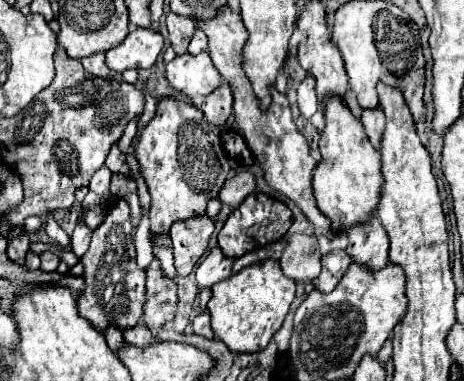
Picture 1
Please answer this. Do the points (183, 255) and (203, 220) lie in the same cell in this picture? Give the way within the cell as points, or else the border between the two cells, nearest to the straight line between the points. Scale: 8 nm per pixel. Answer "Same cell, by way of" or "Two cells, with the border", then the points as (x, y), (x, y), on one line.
Same cell, by way of (184, 255), (201, 242)

